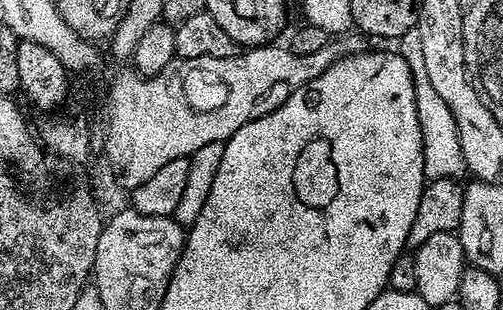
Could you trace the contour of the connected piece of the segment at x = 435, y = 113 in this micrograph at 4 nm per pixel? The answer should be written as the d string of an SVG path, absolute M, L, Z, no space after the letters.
M418 29L404 32L404 36L397 39L396 46L412 72L414 91L416 92L416 116L420 120L426 177L430 180L436 178L461 179L463 177L461 174L465 175L467 168L464 164L464 152L460 152L460 132L456 132L456 120L452 117L452 111L448 109L448 104L444 104L443 98L437 94L436 88L432 88L432 84L428 80L428 71L424 68L424 56L420 49Z

